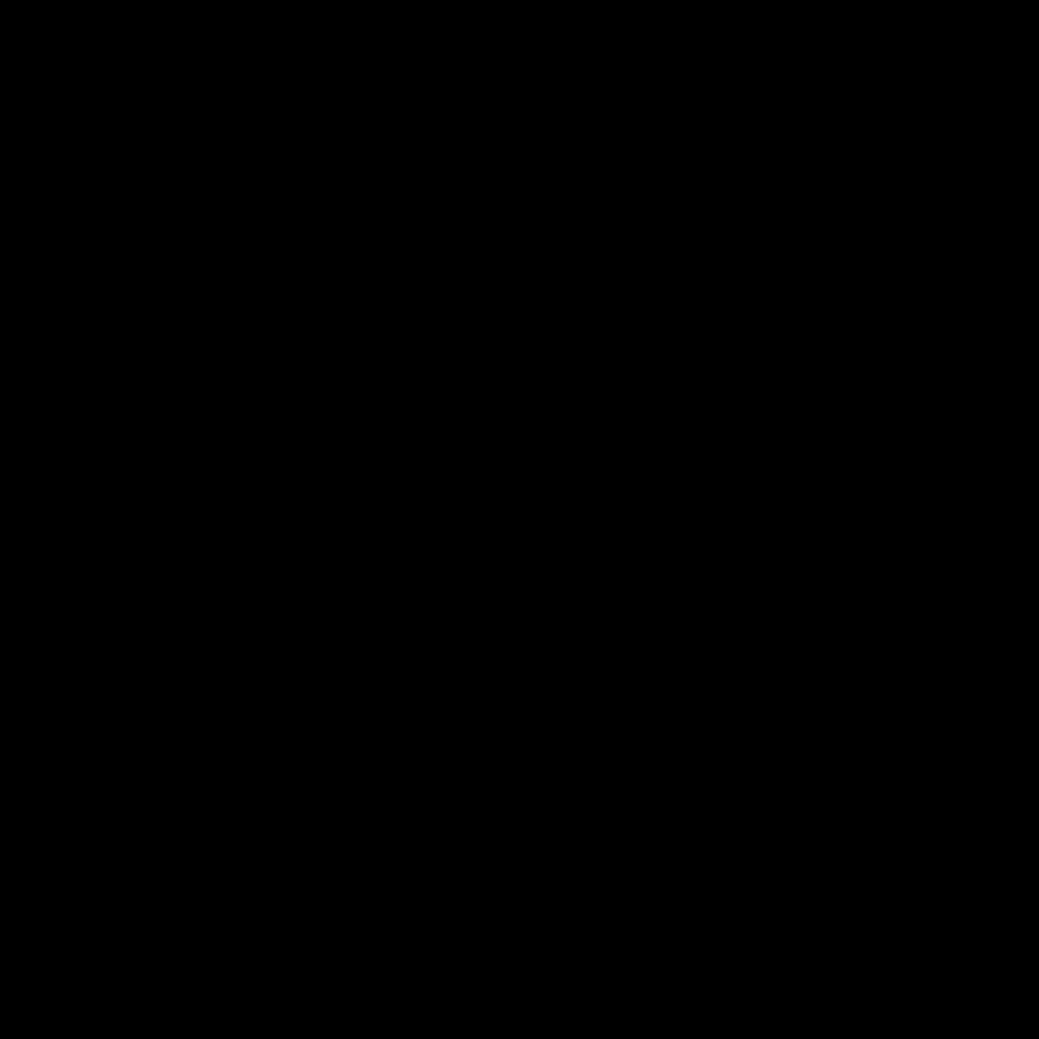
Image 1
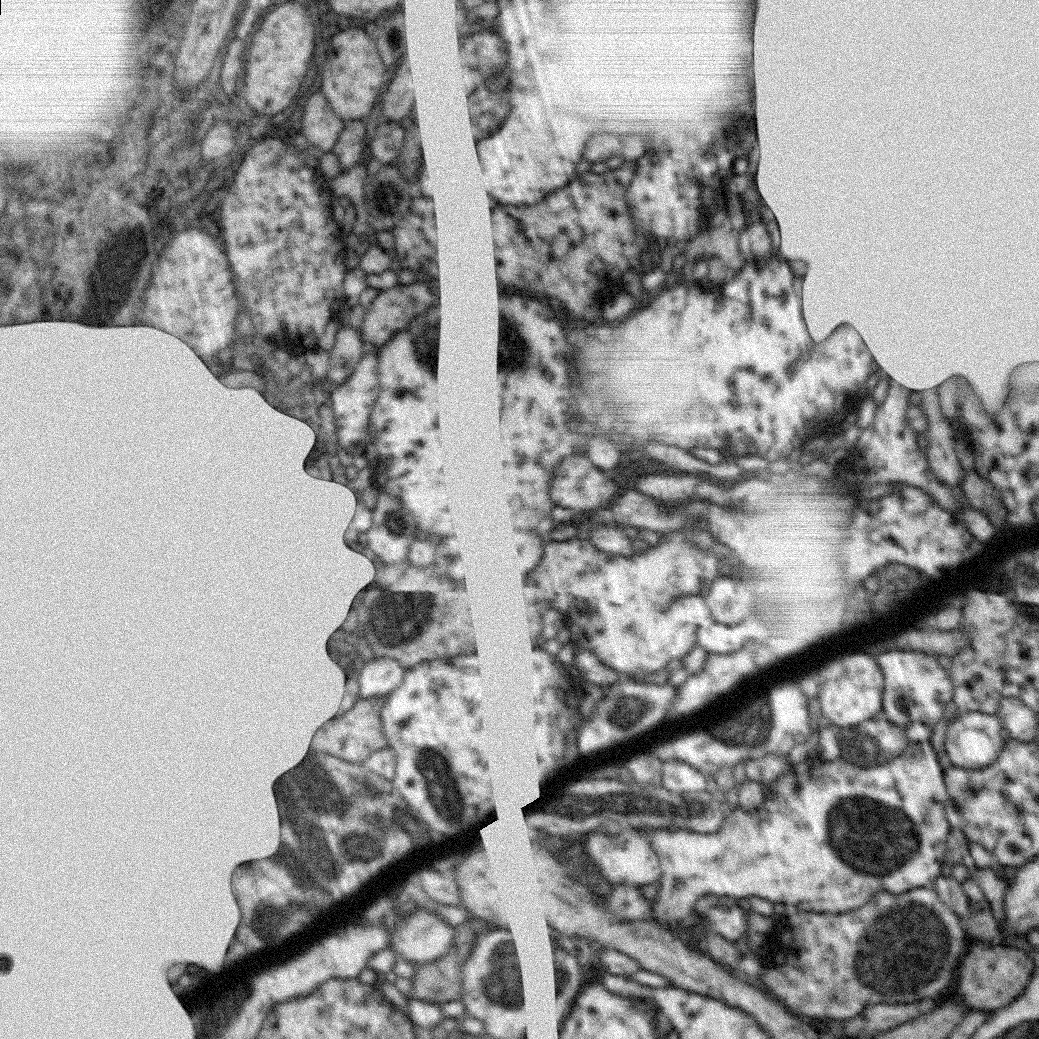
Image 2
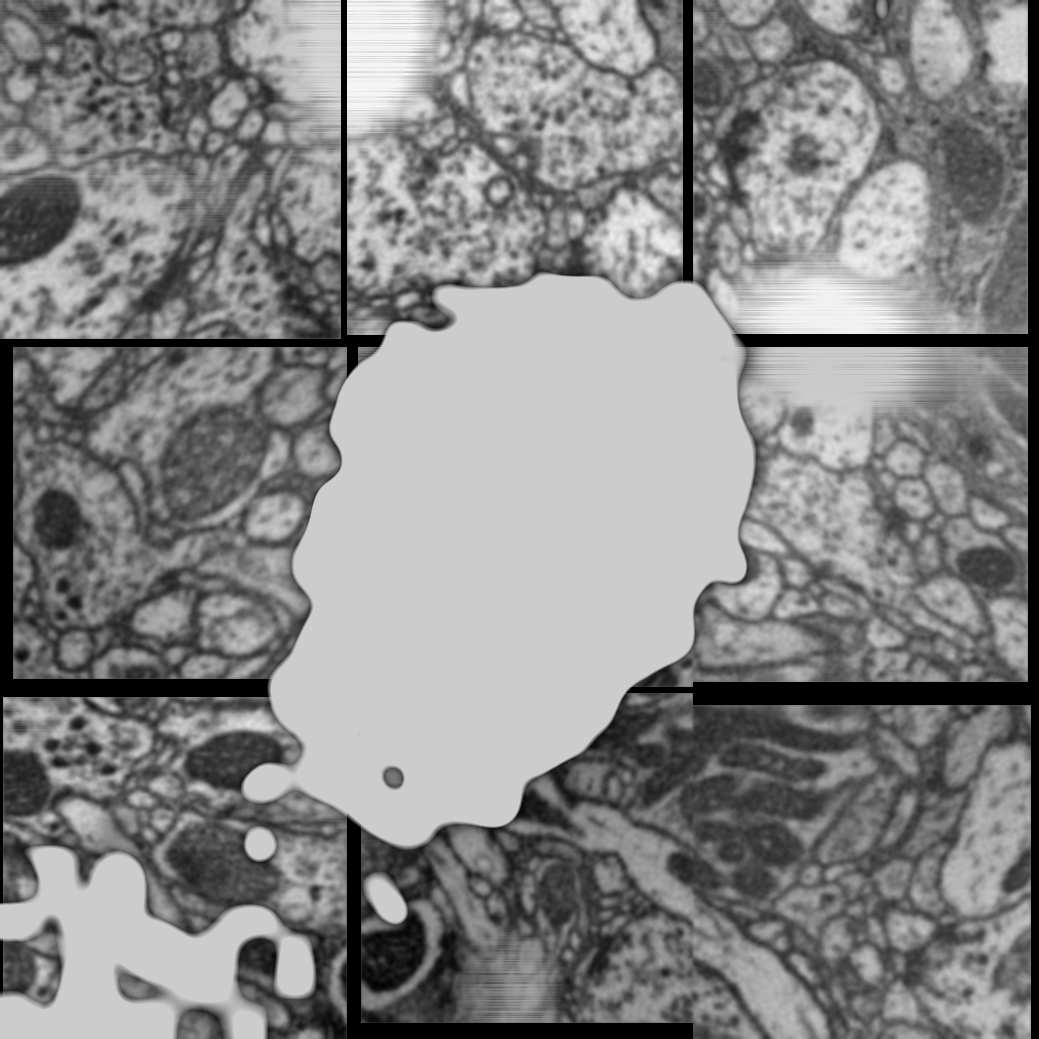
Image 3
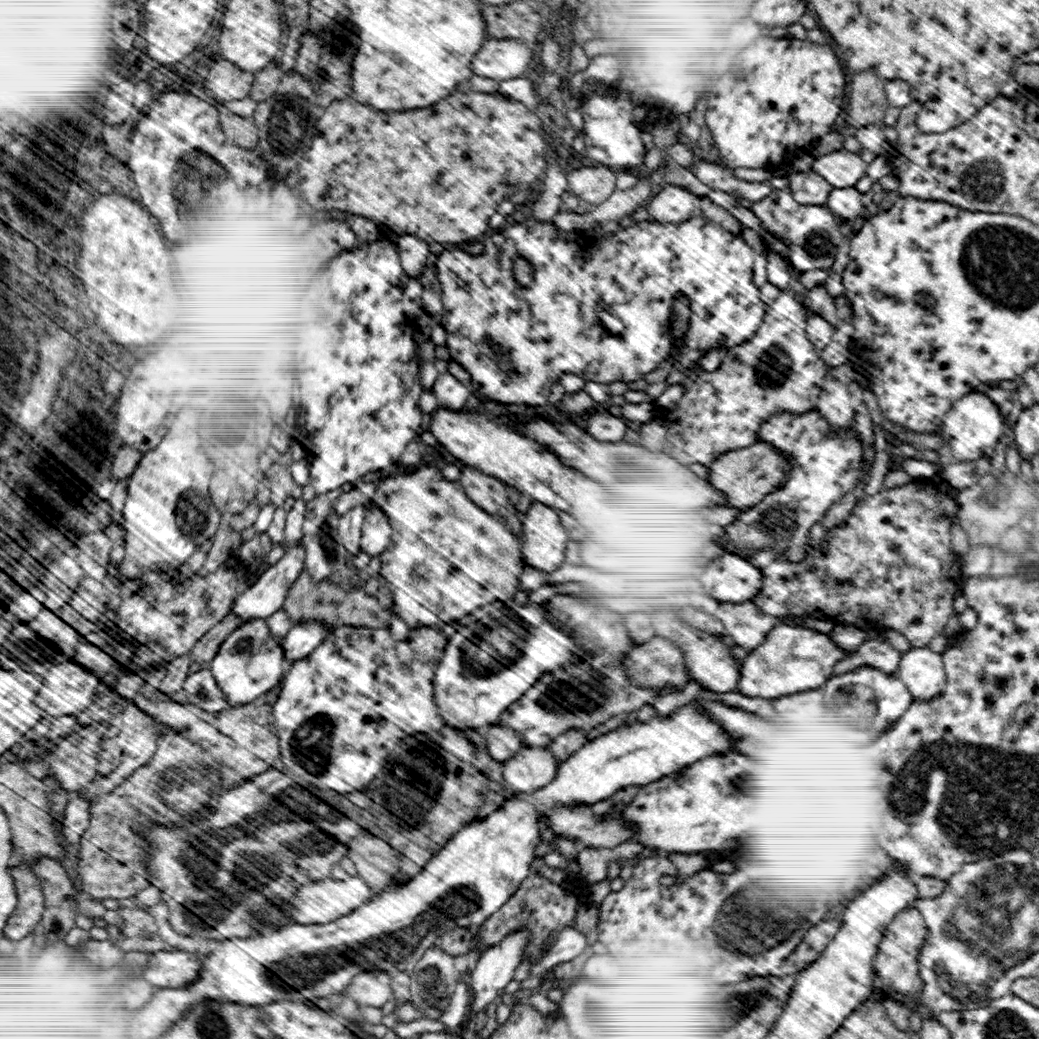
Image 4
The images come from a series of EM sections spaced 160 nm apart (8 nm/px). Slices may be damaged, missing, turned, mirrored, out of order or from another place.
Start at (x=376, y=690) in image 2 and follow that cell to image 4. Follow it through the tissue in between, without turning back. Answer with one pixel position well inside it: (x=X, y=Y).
(x=300, y=641)

